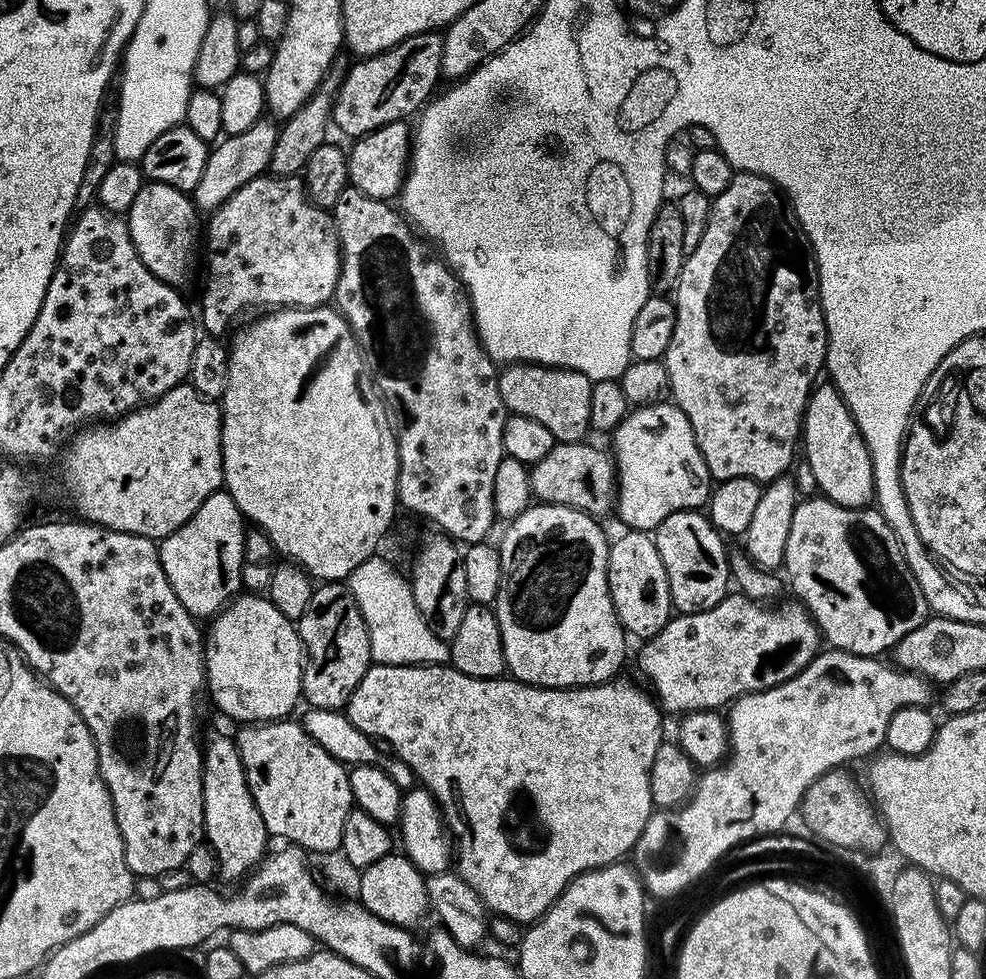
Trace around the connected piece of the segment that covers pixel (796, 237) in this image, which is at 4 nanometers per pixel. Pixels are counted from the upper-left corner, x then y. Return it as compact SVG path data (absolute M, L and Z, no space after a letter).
M736 174L733 175L730 186L726 186L722 194L715 196L712 200L712 212L706 222L706 230L702 234L702 242L698 242L694 251L687 253L682 266L680 280L674 289L674 303L676 305L674 334L670 338L670 346L663 359L670 378L671 399L682 410L682 414L690 418L698 450L706 462L713 481L750 478L763 486L785 475L793 467L798 456L808 398L826 368L824 359L828 353L828 331L824 311L820 305L820 272L816 269L816 255L812 252L812 244L808 240L808 235L802 230L787 195L771 180L765 176Z

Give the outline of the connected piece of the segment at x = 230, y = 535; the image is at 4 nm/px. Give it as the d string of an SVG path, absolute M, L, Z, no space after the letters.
M227 490L210 494L187 522L159 541L162 570L191 616L215 617L241 591L242 546L246 521Z

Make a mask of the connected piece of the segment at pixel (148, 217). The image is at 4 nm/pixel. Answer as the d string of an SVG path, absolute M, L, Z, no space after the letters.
M145 182L142 190L138 190L138 198L134 198L134 206L130 206L126 214L138 258L142 258L150 274L177 290L183 289L196 260L196 227L202 224L196 215L198 209L189 193L174 190L174 186L151 182Z

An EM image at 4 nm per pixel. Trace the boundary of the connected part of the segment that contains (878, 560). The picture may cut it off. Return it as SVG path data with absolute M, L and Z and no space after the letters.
M823 494L801 499L794 510L794 522L790 522L790 538L786 538L782 568L788 571L786 580L790 592L792 588L796 595L793 597L812 615L821 637L841 652L883 657L891 653L896 644L910 634L910 630L918 630L930 615L922 586L918 586L918 578L914 578L912 567L906 562L900 537L894 534L884 515L872 506L847 508Z

